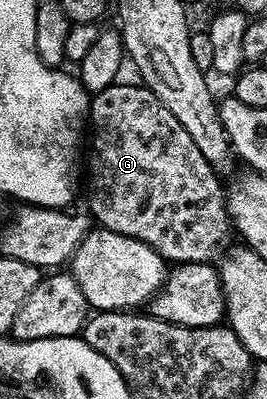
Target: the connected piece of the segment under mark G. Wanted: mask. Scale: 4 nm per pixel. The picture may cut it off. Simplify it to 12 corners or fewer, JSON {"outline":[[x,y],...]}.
{"outline":[[141,83],[92,94],[88,212],[166,262],[231,234],[222,178]]}

